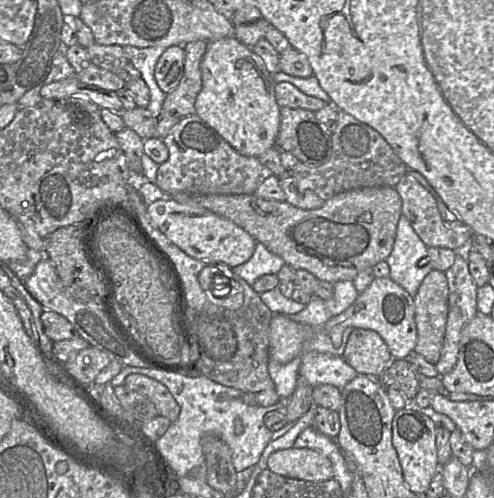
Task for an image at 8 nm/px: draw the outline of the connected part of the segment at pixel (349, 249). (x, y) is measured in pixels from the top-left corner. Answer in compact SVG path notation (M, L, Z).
M370 187L370 188L360 188L360 189L344 191L324 201L324 204L320 208L313 209L313 210L303 210L303 209L297 208L289 204L287 201L276 201L276 200L258 198L254 194L193 195L193 194L181 192L168 197L173 198L175 201L179 203L199 205L213 212L218 216L221 216L223 218L226 218L234 222L236 225L238 225L246 232L248 232L256 240L257 243L263 244L270 252L281 257L284 260L285 264L290 266L294 271L303 269L310 272L312 275L314 275L316 279L325 280L333 284L342 280L352 281L357 276L357 274L362 270L367 268L373 268L379 262L386 261L387 257L390 255L393 249L393 245L396 237L397 225L402 215L402 200L399 193L396 191L395 187Z

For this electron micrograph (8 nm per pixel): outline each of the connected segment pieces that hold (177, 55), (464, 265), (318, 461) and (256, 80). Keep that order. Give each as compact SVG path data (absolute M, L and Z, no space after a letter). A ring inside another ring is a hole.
M170 46L160 56L154 70L159 88L165 93L174 90L183 75L185 51L182 46Z
M457 254L454 264L445 271L445 275L449 288L448 317L441 356L435 364L441 377L455 367L461 332L478 312L478 287L469 272L467 254Z
M309 448L277 450L269 456L267 468L284 477L312 482L327 481L334 477L330 459Z
M226 37L215 41L207 41L206 52L202 58L200 69L202 89L196 97L195 113L239 154L249 157L260 157L266 150L276 146L276 138L280 126L280 107L275 99L275 83L262 59L251 48L235 37Z

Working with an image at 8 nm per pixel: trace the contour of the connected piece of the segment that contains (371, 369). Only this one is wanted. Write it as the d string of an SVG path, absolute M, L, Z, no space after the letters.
M353 329L342 358L360 375L377 378L393 360L390 351L375 331Z

